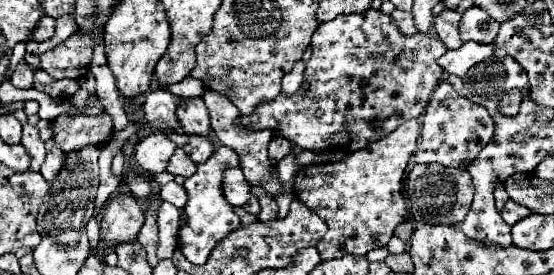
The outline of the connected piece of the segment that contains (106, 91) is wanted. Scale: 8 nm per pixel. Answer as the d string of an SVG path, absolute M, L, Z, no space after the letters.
M103 43L95 45L93 61L91 61L91 73L97 81L97 97L103 103L103 109L105 109L107 115L113 117L113 127L117 131L125 129L129 119L127 119L127 113L123 111L123 105L119 101L119 91L115 87L115 77L113 77L111 69L107 67L105 53L103 53Z

